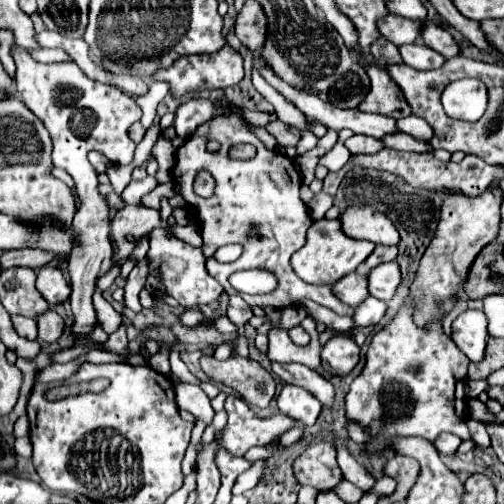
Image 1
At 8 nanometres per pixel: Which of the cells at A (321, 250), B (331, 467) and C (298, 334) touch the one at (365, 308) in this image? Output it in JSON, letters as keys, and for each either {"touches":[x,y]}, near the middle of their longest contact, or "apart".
{"A":"apart","B":"apart","C":"apart"}

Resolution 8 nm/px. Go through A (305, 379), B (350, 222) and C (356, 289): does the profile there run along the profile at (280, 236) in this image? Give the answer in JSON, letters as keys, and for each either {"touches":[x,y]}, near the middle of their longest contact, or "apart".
{"A":"apart","B":"apart","C":{"touches":[340,299]}}

